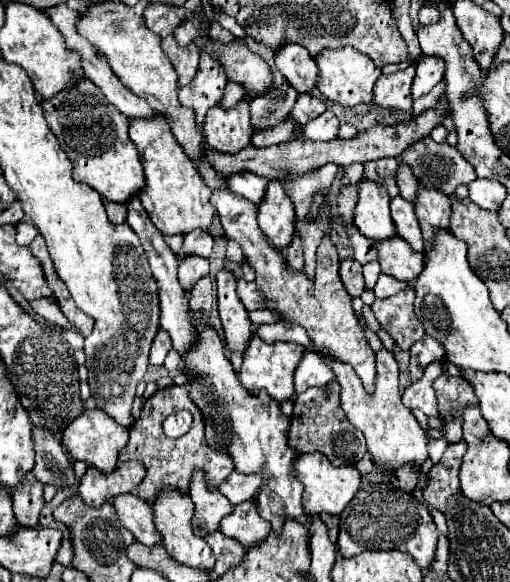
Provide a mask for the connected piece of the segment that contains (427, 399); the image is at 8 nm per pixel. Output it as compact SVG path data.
M434 362L430 368L426 368L426 374L418 384L412 384L404 394L402 402L410 410L422 410L426 416L438 416L438 404L436 404L436 392L432 388L434 380L442 374L442 364Z

